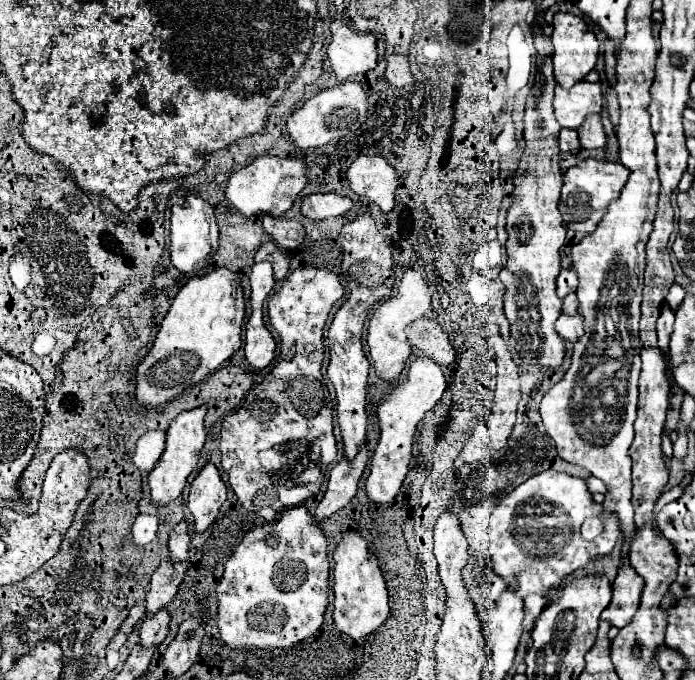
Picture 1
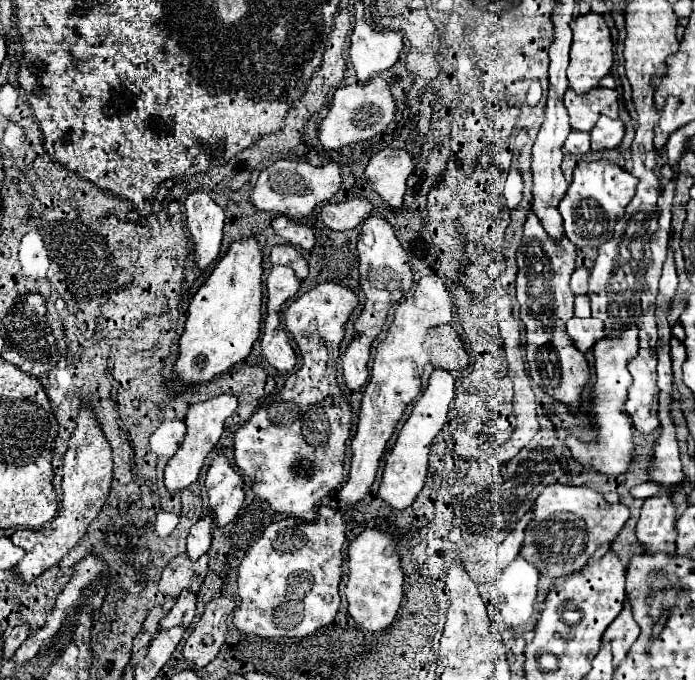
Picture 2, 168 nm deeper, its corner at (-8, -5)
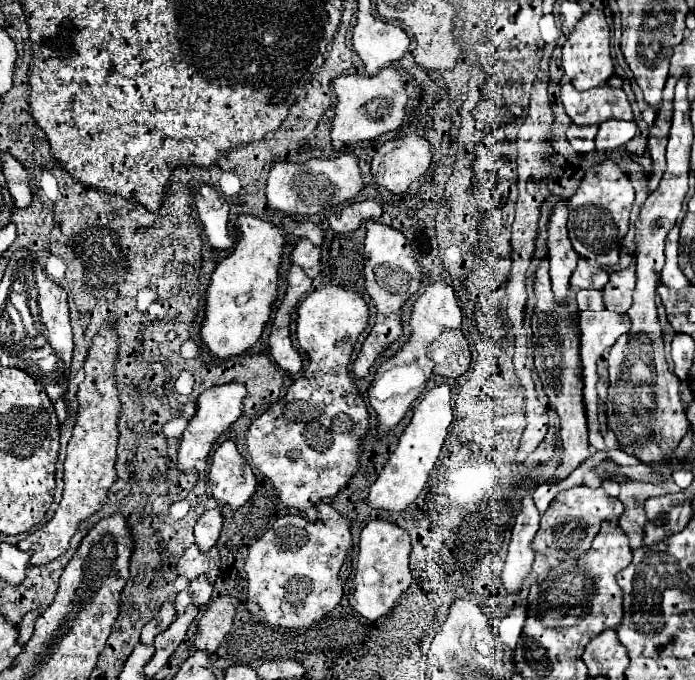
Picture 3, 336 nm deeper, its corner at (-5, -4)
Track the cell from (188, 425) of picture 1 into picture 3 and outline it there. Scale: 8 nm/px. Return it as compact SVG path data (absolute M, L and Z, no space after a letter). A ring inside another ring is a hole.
M224 384L224 386L214 386L210 390L206 390L204 394L198 396L196 400L196 414L194 418L188 422L186 430L184 430L184 436L180 440L180 448L178 448L178 462L176 462L176 468L180 472L186 472L186 470L192 470L196 460L200 458L206 458L212 444L216 442L216 438L230 426L234 424L240 414L242 414L242 398L246 396L246 388L244 384Z

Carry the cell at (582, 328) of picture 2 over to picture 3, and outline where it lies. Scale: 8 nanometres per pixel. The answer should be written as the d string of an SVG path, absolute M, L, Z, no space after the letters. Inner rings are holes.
M600 310L600 312L582 312L580 314L580 332L582 332L582 362L586 368L584 374L584 402L586 402L586 412L588 412L588 432L590 432L590 446L596 450L604 450L604 440L602 440L602 432L600 432L600 422L598 422L598 374L596 374L596 360L598 356L602 356L622 334L626 334L630 330L630 320L628 316L616 314L616 312L608 312L608 310Z

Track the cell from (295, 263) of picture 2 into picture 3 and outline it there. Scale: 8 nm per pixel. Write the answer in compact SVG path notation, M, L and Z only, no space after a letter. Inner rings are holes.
M302 238L294 244L290 252L290 262L300 266L310 278L320 274L320 248L314 246L310 240Z

